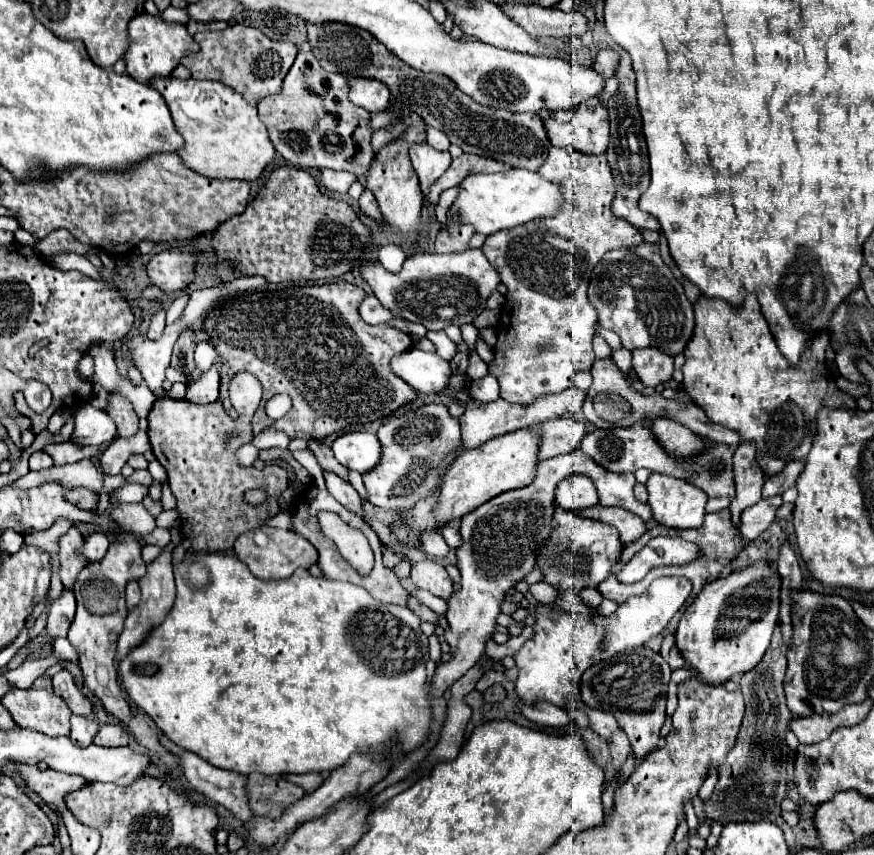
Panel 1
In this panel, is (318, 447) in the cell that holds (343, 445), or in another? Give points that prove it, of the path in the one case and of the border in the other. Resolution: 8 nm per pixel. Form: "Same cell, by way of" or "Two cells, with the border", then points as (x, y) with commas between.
Two cells, with the border (331, 447), (335, 459), (337, 459), (337, 461), (339, 461), (341, 465), (344, 465), (348, 469)

